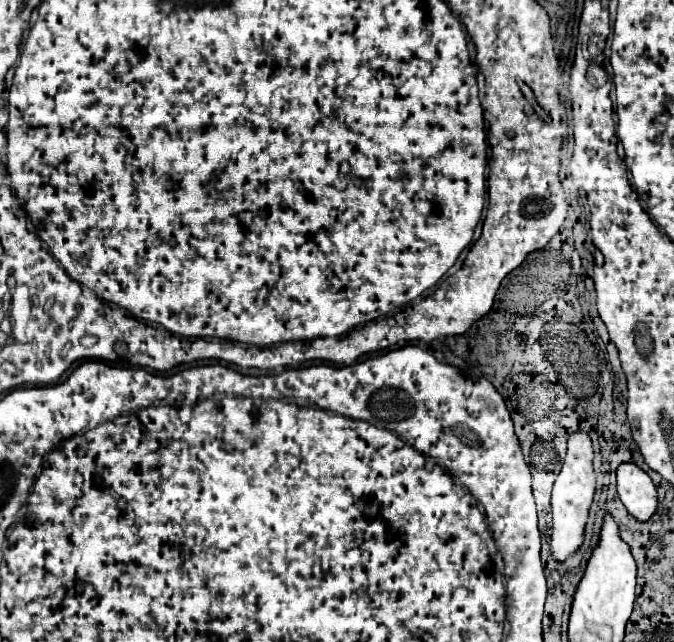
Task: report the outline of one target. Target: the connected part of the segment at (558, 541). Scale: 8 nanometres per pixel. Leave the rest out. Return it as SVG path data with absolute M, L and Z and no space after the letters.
M578 431L570 435L568 439L568 453L562 465L562 471L558 473L558 479L552 489L552 555L558 561L564 561L568 555L572 555L582 545L582 533L588 519L588 509L594 497L594 469L592 469L592 443L588 433Z

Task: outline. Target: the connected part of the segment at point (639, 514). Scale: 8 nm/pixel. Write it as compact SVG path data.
M628 461L618 467L618 495L624 507L638 521L648 521L658 505L656 485L646 471L642 471L636 463Z

